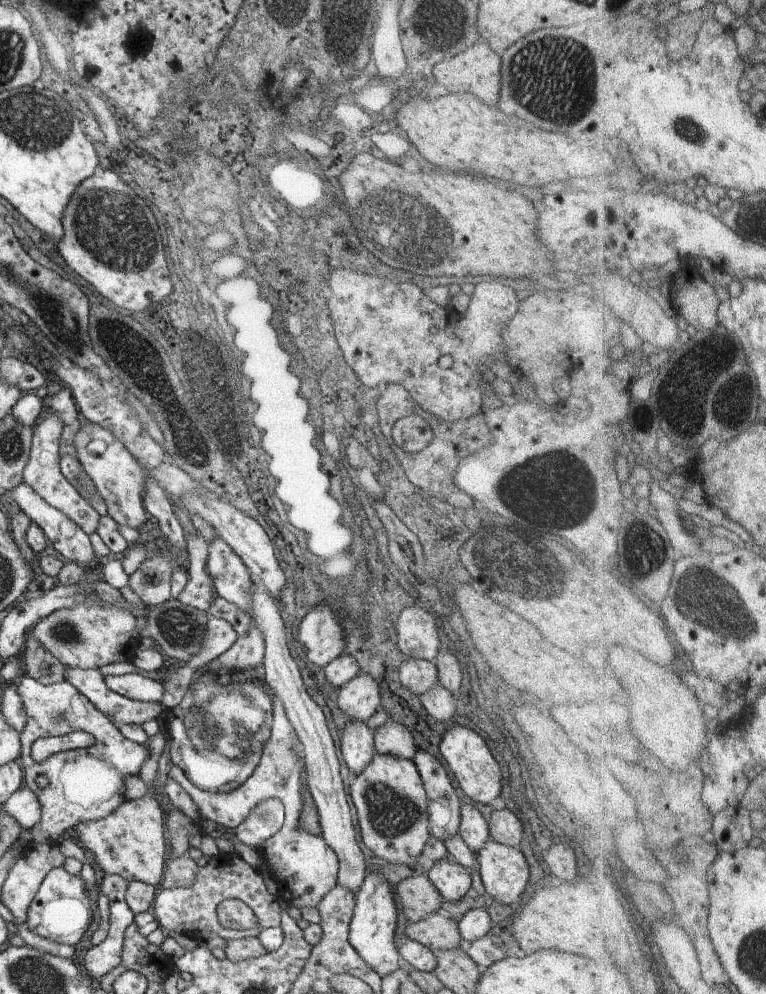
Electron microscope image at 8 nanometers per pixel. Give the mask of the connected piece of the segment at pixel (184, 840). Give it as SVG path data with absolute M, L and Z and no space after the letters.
M179 809L166 813L165 833L167 836L169 858L180 858L187 854L190 836L197 836L201 829Z

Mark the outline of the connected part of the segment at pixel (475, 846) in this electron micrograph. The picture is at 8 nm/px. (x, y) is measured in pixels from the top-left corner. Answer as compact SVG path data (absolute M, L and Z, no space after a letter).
M462 803L460 810L461 822L458 833L471 850L476 853L484 848L490 839L489 823L486 822L480 810L474 806L474 803Z

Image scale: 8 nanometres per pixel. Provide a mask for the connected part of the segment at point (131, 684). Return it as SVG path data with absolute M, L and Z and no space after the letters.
M137 673L107 675L104 680L110 690L137 701L160 702L165 692L165 684Z

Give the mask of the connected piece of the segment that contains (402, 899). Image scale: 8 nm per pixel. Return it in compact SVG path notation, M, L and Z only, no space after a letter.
M428 874L408 877L398 884L395 891L398 894L396 901L402 904L402 910L411 922L420 922L432 916L444 903L440 892L430 882Z

